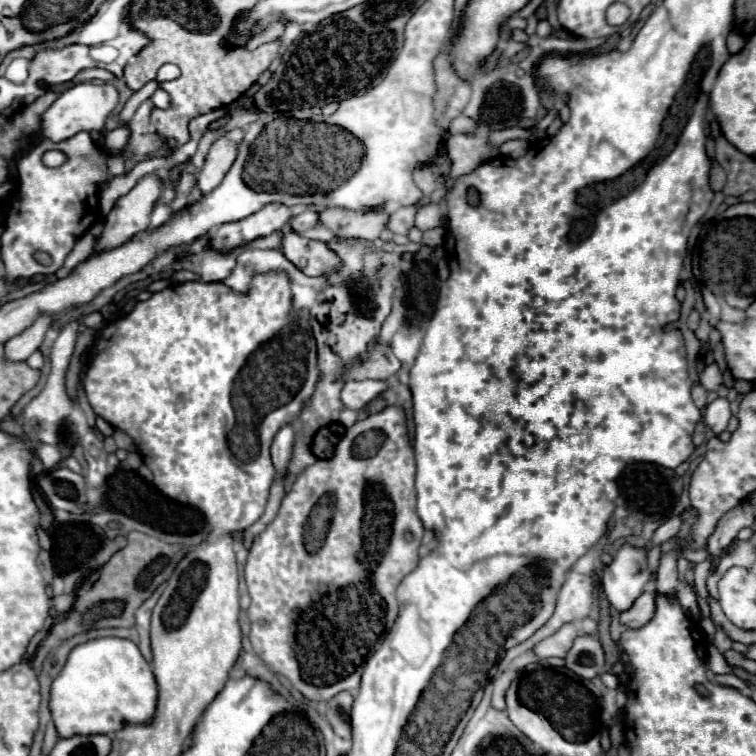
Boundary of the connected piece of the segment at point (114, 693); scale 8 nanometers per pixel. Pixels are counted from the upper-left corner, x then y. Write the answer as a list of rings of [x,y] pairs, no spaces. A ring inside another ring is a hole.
[[[98,637],[76,645],[50,687],[50,713],[60,737],[112,735],[122,723],[148,723],[156,707],[150,665],[128,639]]]

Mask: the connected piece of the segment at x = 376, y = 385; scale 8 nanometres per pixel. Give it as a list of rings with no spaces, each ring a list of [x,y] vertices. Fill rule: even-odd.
[[[348,381],[340,393],[340,399],[344,403],[346,409],[362,409],[364,405],[368,405],[372,399],[376,399],[382,391],[386,389],[384,381]]]

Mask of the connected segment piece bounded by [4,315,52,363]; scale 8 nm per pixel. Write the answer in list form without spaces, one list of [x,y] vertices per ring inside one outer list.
[[[46,315],[46,319],[38,319],[38,323],[34,323],[34,327],[30,327],[30,331],[24,331],[22,335],[10,339],[10,343],[6,343],[4,347],[4,357],[12,363],[20,363],[26,361],[42,343],[46,329],[50,327],[50,319]]]

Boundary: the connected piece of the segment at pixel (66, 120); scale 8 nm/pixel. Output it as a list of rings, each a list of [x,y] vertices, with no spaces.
[[[82,83],[66,89],[52,107],[42,115],[42,135],[50,141],[68,139],[80,131],[104,131],[114,107],[120,101],[120,93],[114,83]]]

